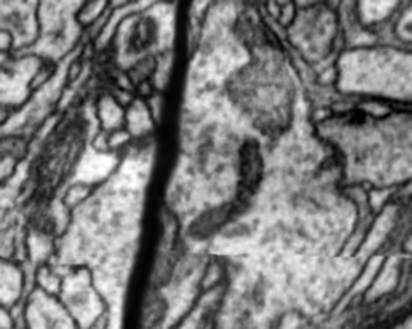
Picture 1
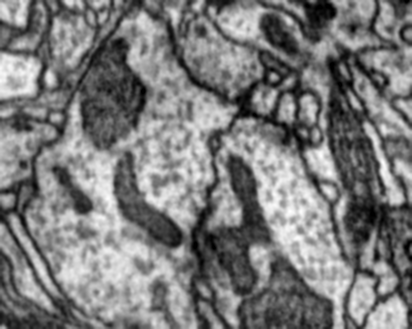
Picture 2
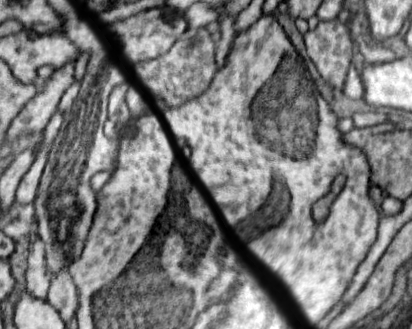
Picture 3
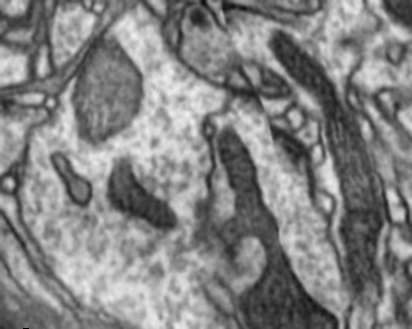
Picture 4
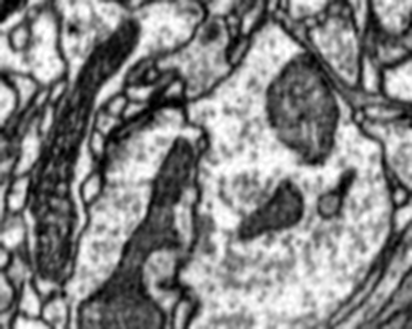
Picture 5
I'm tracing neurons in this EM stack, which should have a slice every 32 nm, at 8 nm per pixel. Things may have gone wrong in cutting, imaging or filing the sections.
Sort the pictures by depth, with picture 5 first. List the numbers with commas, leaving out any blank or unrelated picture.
5, 4, 3, 2, 1

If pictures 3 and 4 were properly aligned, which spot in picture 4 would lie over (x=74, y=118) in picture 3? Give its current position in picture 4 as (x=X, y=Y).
(x=356, y=143)

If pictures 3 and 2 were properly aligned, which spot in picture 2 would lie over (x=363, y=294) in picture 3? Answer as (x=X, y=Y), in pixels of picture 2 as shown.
(x=37, y=286)

